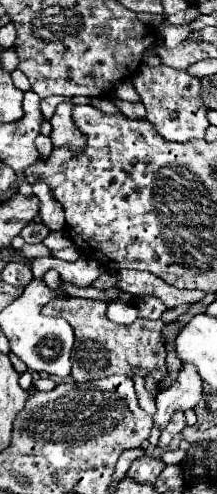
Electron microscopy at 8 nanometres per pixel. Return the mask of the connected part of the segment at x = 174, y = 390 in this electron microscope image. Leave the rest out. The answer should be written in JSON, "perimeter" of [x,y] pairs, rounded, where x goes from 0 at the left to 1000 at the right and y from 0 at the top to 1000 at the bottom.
{"perimeter":[[[834,743],[825,763],[806,779],[788,779],[770,791],[724,796],[724,836],[705,840],[705,864],[733,868],[733,877],[779,860],[797,836],[862,832],[899,824],[926,808],[926,767],[899,743]]]}

